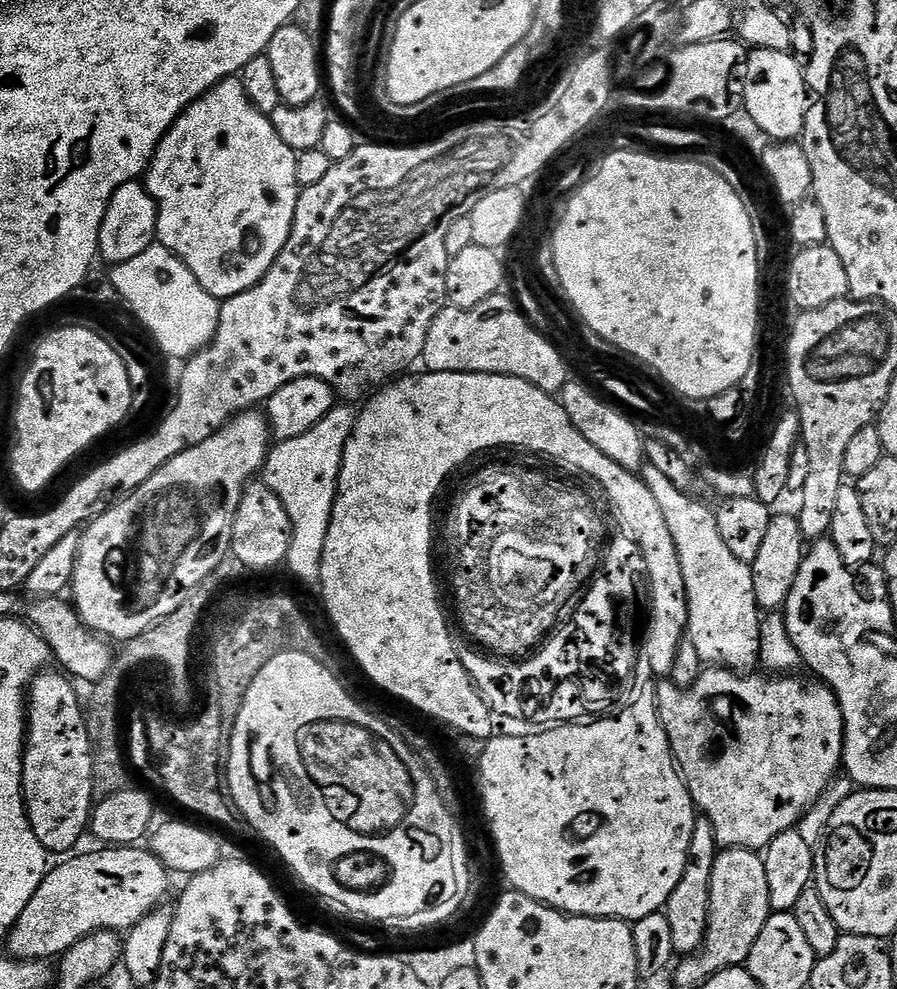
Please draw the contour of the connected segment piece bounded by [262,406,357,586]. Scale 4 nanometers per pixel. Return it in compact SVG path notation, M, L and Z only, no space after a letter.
M351 407L332 408L330 414L326 414L314 430L302 434L302 438L279 441L269 451L262 469L262 483L278 494L286 514L290 514L292 541L286 568L302 583L312 586L320 583L322 550L326 550L326 534L330 530L344 447L356 425L357 413L348 408Z

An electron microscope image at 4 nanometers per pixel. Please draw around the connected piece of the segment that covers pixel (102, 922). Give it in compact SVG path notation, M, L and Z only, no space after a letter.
M104 846L101 852L84 852L81 856L73 855L64 858L60 865L49 867L44 875L42 886L26 902L26 910L18 918L16 925L8 931L6 937L7 955L18 960L51 961L64 955L70 946L74 946L82 938L95 932L123 933L133 928L142 917L147 916L168 892L170 873L164 863L144 846Z

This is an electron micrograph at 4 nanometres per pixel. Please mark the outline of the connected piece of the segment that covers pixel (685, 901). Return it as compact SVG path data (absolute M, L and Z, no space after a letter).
M703 818L697 819L694 834L690 838L690 854L686 862L686 870L682 874L682 882L674 886L674 894L670 894L667 904L662 909L666 922L670 922L670 935L674 941L677 957L692 955L702 946L706 938L710 910L710 878L714 874L717 851L718 845L712 823Z

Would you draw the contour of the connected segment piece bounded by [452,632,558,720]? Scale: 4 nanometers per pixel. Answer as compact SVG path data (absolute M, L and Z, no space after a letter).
M453 633L452 641L454 642L455 653L458 654L463 668L468 672L468 676L471 677L472 683L479 690L483 699L486 700L489 709L497 717L522 718L526 716L528 720L535 719L535 716L537 716L542 707L541 695L546 700L550 697L550 694L554 694L552 688L550 688L550 684L552 686L557 685L557 676L554 676L554 674L551 676L546 674L536 676L536 662L542 662L540 658L544 654L540 647L535 651L534 655L531 655L524 661L515 662L508 660L503 662L489 658L475 647L472 647L471 641L463 633Z

